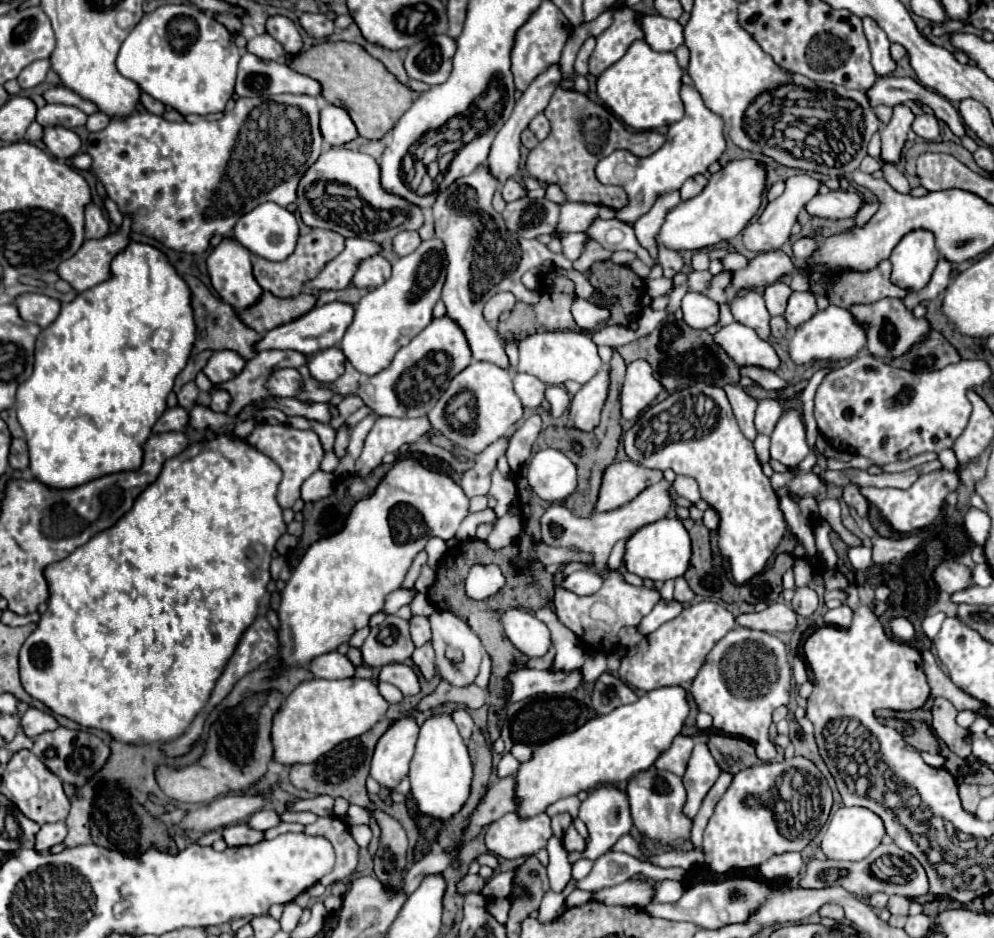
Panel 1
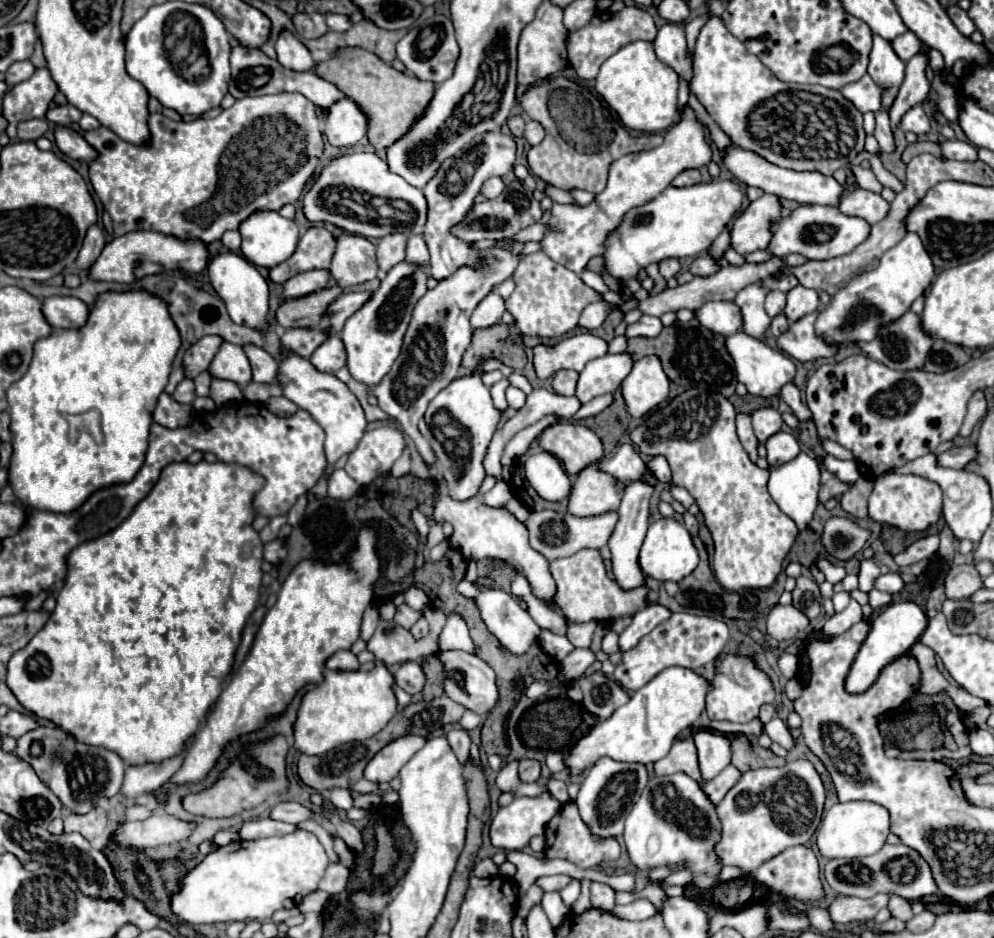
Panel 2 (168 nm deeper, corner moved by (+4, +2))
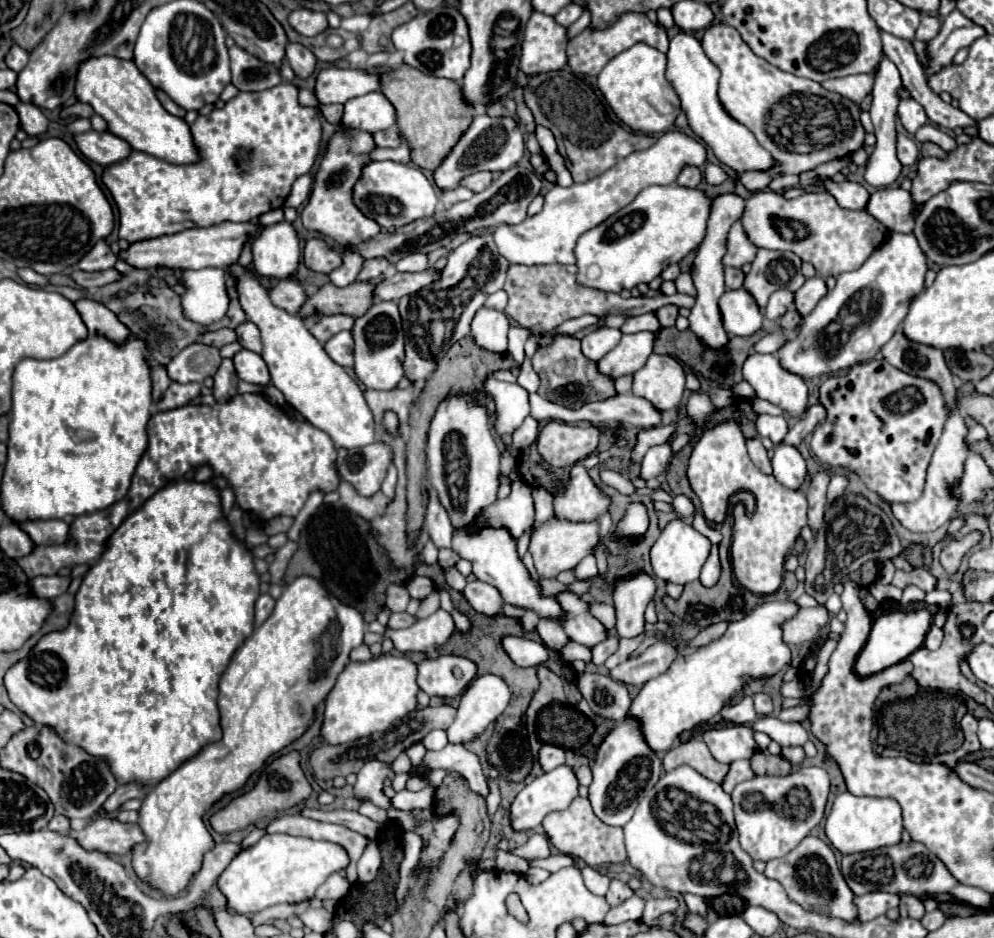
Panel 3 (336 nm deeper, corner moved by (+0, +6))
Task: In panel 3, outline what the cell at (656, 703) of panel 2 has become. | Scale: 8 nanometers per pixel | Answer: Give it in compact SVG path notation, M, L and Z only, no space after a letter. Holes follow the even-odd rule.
M779 600L779 602L765 602L761 606L757 606L751 614L747 614L747 618L739 620L739 622L731 622L727 632L709 642L707 646L697 648L693 654L681 656L677 658L667 672L663 672L661 676L649 680L641 692L633 698L627 716L639 720L639 730L647 742L647 746L653 752L667 752L673 744L673 740L683 732L683 730L691 730L707 720L711 720L727 700L731 700L733 696L743 694L743 684L747 678L765 678L765 676L773 676L775 672L783 670L789 662L791 662L791 652L787 648L787 644L781 638L781 624L785 620L789 620L791 616L795 616L797 612L797 604L789 602L789 600Z

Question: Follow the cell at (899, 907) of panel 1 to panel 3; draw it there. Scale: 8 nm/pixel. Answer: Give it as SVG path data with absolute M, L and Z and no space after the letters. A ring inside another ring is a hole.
M901 896L899 910L901 910L901 916L909 916L909 918L915 918L915 920L919 920L925 914L923 902L915 896Z

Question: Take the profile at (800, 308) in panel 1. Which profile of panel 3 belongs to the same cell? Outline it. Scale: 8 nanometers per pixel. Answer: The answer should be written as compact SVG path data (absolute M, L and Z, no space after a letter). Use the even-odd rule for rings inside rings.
M815 276L805 280L805 284L795 292L795 308L801 316L807 316L815 304L827 294L827 286L823 282L823 278Z

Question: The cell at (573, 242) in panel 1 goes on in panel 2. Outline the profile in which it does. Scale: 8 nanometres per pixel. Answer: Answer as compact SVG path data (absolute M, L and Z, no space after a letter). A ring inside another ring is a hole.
M685 112L681 120L669 128L661 146L653 150L643 150L635 154L627 154L615 160L609 168L609 180L601 194L595 196L587 206L579 204L559 204L553 202L551 218L547 220L547 232L541 238L541 252L547 254L553 262L563 264L565 268L581 274L587 262L593 256L599 256L599 244L603 244L607 233L615 229L621 216L639 204L647 204L653 200L663 188L671 184L671 180L689 168L701 168L711 162L711 148L705 142L703 126L695 120L691 112Z

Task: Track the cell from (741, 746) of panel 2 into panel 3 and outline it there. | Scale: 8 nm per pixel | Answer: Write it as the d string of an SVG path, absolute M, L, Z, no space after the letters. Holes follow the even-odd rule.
M757 750L751 756L751 768L755 774L777 774L777 776L785 776L791 772L791 764L787 760L783 760L783 756L773 756L767 750Z

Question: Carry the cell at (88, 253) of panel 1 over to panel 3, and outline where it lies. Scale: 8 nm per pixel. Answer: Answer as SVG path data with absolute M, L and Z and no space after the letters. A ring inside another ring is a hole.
M221 222L217 226L209 228L189 228L177 234L167 234L167 236L157 236L151 240L139 240L135 244L129 244L129 248L119 250L119 260L125 260L129 266L137 270L145 268L173 268L173 270L201 270L201 268L225 268L229 264L235 264L239 260L241 248L247 240L249 234L257 234L257 226L245 222L245 224L235 224L235 222Z

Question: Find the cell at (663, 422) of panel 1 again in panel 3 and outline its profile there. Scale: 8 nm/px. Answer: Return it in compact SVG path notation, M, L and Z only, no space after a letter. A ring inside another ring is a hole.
M691 392L685 410L687 410L687 416L695 422L695 426L703 428L703 434L695 442L687 462L687 476L691 482L691 488L701 500L703 514L707 520L715 524L723 524L727 516L729 498L735 492L747 490L755 496L757 500L755 514L751 518L745 518L745 522L739 524L739 534L733 534L731 538L731 550L729 550L731 568L735 572L735 580L743 588L763 596L773 594L783 582L785 556L789 554L795 540L799 538L801 528L807 524L805 494L783 488L783 484L779 484L773 474L767 476L765 472L759 472L755 464L751 464L747 456L747 448L745 448L745 438L737 422L725 420L709 428L711 416L717 412L709 392Z

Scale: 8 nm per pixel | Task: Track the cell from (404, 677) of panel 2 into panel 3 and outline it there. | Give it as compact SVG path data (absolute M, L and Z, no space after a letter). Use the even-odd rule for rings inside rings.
M461 656L427 658L417 664L417 684L429 696L459 696L475 678L477 666Z

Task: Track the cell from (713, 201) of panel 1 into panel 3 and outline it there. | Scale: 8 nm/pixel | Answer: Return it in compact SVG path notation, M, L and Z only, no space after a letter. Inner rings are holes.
M679 184L649 186L641 190L631 204L579 238L575 248L579 284L621 292L623 288L631 290L637 284L651 282L669 264L679 262L699 248L707 234L711 200L713 196L707 196L703 190L683 188Z

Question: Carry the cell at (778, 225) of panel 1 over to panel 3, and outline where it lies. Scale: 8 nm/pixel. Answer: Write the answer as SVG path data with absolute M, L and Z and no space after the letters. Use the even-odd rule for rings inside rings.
M739 218L729 230L727 254L723 256L723 264L741 268L743 264L753 262L755 252L757 252L757 248L755 248L755 244L751 244L751 240L747 240L747 232L743 232L743 222Z

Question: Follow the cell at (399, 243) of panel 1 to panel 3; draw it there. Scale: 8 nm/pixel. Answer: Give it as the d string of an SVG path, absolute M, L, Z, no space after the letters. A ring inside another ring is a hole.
M371 258L371 260L365 260L363 264L363 270L359 274L359 280L375 280L377 276L381 276L387 268L389 268L389 260L383 260L383 258Z

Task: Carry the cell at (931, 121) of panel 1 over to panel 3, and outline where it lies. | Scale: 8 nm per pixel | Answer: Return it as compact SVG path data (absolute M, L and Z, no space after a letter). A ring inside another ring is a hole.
M913 98L901 100L901 104L899 104L899 118L901 118L901 124L905 126L905 130L909 134L915 134L927 122L927 114L925 114L923 106L919 102L915 102Z

